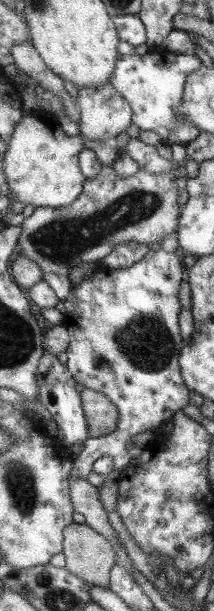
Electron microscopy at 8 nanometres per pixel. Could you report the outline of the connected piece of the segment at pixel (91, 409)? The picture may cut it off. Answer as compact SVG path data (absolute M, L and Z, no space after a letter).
M82 388L81 397L90 436L100 438L114 432L119 424L119 408L96 390Z

